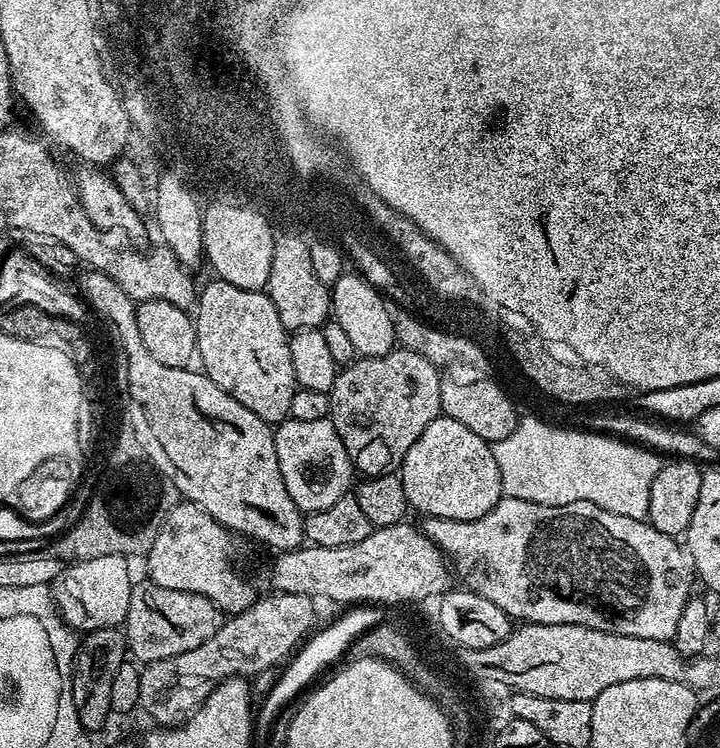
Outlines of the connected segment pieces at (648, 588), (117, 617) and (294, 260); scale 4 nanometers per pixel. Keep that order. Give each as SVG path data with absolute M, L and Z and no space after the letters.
M501 495L500 501L482 518L477 520L447 520L437 516L429 516L423 521L422 531L440 547L441 552L450 561L451 567L458 575L464 577L469 589L484 596L494 606L502 609L509 618L526 624L573 624L574 626L590 626L594 630L602 630L610 634L626 634L630 638L654 638L671 641L678 630L679 618L686 609L689 599L694 596L692 580L694 569L686 555L685 549L678 545L677 537L667 536L644 518L626 518L622 514L614 514L610 510L602 510L594 506L594 502L570 502L566 506L546 506L538 502L526 502L526 498L514 498Z
M108 556L77 560L61 571L54 585L54 599L57 612L69 628L87 634L95 628L111 628L125 623L134 587L128 564L123 556Z
M293 234L283 235L277 235L274 239L274 258L270 258L267 294L274 302L274 310L278 310L278 318L282 318L282 326L289 333L321 329L332 315L329 285L318 282L318 274L314 274L314 266L310 266L309 241Z

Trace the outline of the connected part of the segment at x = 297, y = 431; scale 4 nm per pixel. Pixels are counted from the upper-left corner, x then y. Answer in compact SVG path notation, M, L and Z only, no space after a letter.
M289 418L275 425L274 435L282 482L286 482L286 490L290 490L290 498L294 498L301 513L330 510L338 498L349 495L354 484L352 459L346 454L346 446L342 446L342 438L338 438L331 419L298 422Z

